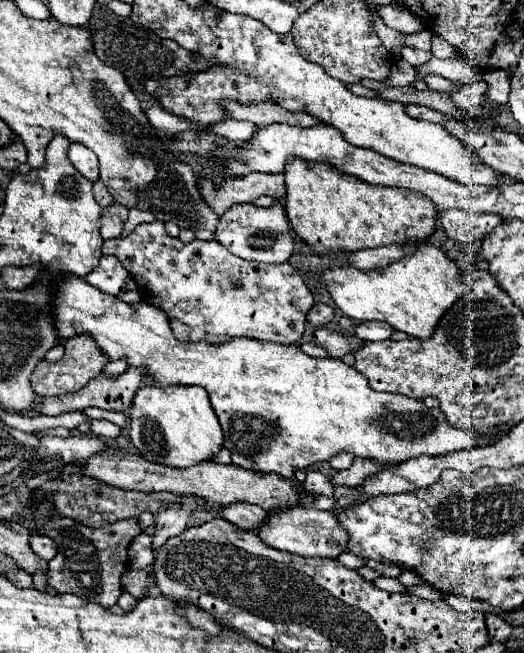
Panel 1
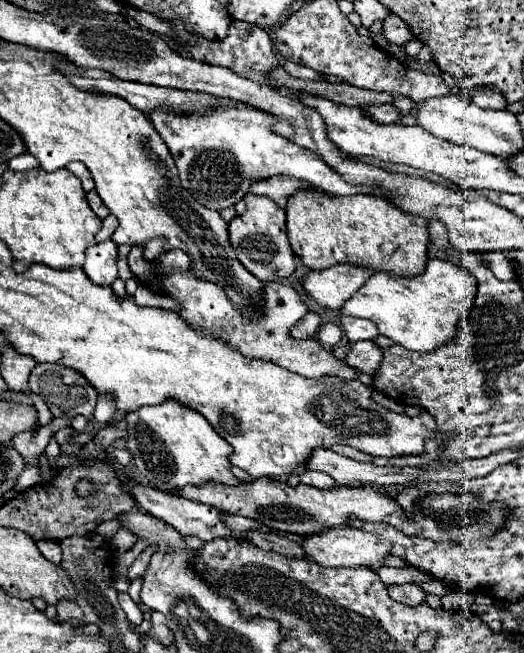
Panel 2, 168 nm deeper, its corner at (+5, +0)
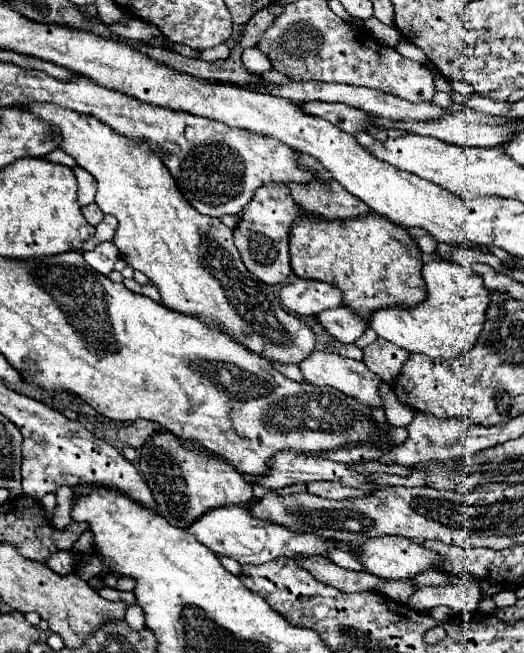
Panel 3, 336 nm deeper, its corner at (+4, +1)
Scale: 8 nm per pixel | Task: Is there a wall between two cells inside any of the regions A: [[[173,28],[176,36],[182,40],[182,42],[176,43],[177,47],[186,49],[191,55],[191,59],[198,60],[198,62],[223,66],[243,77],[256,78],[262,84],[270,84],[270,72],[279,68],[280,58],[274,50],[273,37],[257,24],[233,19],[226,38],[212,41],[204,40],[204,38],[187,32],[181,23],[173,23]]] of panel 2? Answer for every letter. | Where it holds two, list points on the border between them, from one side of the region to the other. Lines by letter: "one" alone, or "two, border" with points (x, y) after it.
A: one

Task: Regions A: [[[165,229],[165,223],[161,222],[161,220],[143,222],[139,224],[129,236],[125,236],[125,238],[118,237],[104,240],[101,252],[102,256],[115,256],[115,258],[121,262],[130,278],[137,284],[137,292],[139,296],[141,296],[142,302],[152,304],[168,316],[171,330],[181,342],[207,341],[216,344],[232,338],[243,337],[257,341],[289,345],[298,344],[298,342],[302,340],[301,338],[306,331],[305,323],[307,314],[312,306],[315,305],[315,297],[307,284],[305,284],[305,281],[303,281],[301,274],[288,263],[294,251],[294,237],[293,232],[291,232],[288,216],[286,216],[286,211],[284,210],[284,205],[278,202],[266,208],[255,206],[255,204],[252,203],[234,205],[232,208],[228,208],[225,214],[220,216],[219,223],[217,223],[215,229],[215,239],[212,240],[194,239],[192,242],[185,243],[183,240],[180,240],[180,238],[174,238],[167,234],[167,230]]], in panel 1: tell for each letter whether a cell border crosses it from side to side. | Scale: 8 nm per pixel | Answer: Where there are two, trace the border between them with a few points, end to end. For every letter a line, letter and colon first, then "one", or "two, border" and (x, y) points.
A: two, border (215, 239), (238, 257), (269, 263), (287, 262)

